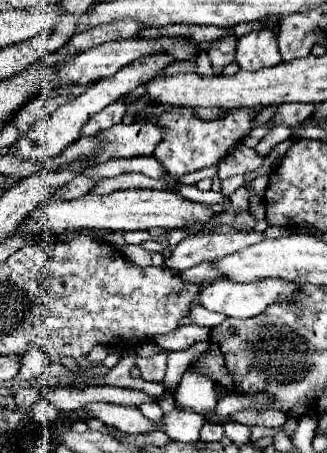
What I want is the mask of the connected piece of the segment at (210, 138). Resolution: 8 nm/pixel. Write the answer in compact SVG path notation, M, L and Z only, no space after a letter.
M171 108L165 110L163 114L147 120L151 124L157 124L163 130L163 140L157 144L153 156L157 158L157 162L165 168L165 172L173 178L195 172L195 170L203 170L209 168L213 164L217 164L231 146L235 146L237 142L241 142L253 128L253 118L261 112L261 108L253 108L253 110L229 110L227 116L223 116L221 120L199 120L193 114L193 108Z

